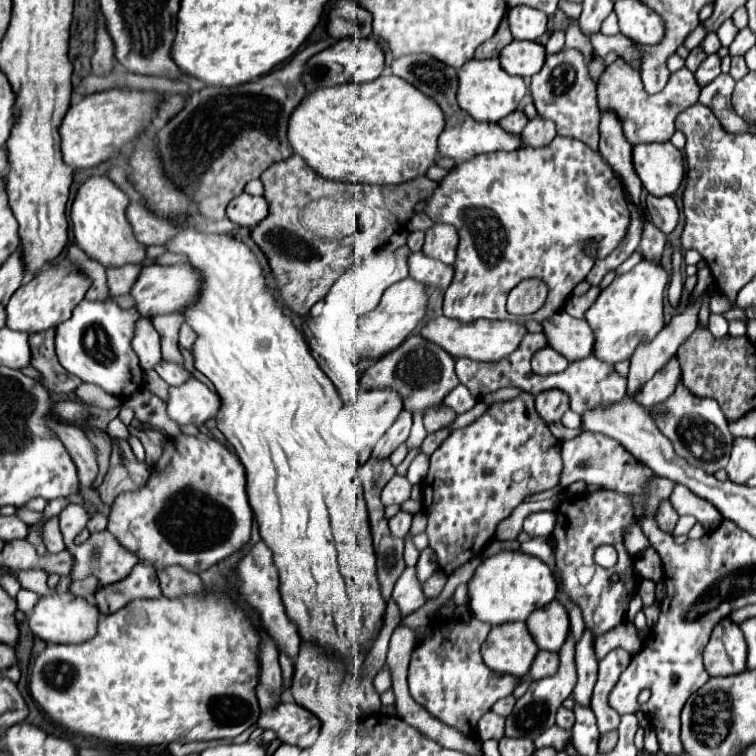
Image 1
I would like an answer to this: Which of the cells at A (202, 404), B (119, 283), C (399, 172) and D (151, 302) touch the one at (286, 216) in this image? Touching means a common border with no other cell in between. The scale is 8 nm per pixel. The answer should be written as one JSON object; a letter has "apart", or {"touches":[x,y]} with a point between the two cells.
{"A":"apart","B":"apart","C":{"touches":[309,165]},"D":"apart"}

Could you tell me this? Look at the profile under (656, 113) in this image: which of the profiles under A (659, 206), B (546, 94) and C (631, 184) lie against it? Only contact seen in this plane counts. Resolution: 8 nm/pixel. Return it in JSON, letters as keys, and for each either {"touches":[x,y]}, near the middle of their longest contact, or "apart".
{"A":"apart","B":{"touches":[596,97]},"C":{"touches":[621,126]}}

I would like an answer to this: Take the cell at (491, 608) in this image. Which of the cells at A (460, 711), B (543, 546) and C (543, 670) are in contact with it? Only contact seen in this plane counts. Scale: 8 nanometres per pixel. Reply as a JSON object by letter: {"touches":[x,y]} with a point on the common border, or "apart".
{"A":{"touches":[482,621]},"B":{"touches":[543,562]},"C":"apart"}

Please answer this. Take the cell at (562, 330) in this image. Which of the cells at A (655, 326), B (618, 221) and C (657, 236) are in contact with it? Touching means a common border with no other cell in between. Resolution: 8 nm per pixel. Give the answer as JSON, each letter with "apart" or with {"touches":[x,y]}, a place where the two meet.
{"A":{"touches":[593,335]},"B":{"touches":[552,315]},"C":"apart"}

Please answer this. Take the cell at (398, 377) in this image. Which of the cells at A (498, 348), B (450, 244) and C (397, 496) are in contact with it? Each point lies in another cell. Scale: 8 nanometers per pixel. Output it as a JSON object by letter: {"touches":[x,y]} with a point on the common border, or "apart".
{"A":{"touches":[437,345]},"B":"apart","C":"apart"}

